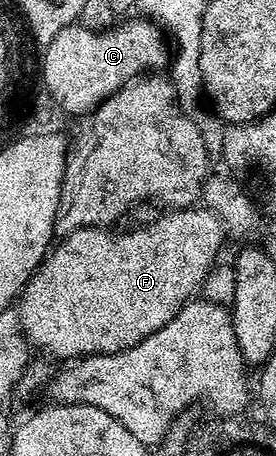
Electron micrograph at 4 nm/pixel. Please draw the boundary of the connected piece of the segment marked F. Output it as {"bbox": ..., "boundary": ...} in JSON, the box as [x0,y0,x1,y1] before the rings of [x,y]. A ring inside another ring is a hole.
{"bbox":[17,206,217,362],"boundary":[[[192,206],[189,208],[181,208],[178,210],[167,210],[164,216],[159,216],[155,221],[152,222],[148,228],[135,228],[132,232],[111,232],[115,230],[108,230],[106,227],[101,228],[82,228],[81,230],[77,230],[73,234],[69,234],[68,236],[62,237],[48,251],[47,257],[39,263],[39,268],[36,272],[32,274],[29,278],[29,282],[25,287],[23,287],[23,291],[17,300],[17,311],[19,314],[19,324],[23,327],[23,337],[27,339],[28,345],[32,349],[40,348],[40,353],[46,354],[48,357],[54,358],[56,356],[57,359],[63,360],[62,362],[74,362],[85,356],[98,356],[100,352],[120,352],[121,350],[125,350],[126,348],[132,348],[133,346],[137,346],[141,343],[145,338],[149,338],[149,334],[153,334],[157,330],[161,330],[161,326],[165,326],[169,322],[173,322],[173,318],[177,318],[177,314],[181,309],[184,308],[187,304],[191,303],[193,297],[202,289],[203,283],[205,282],[205,278],[211,272],[212,268],[216,267],[217,261],[211,256],[211,212],[205,206]]]}

